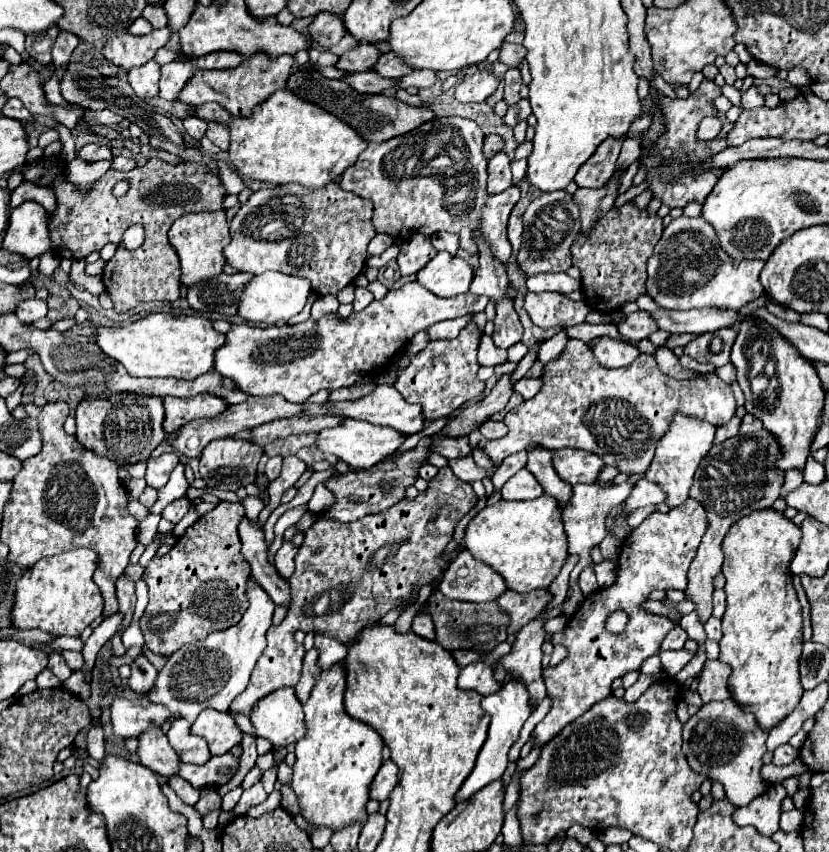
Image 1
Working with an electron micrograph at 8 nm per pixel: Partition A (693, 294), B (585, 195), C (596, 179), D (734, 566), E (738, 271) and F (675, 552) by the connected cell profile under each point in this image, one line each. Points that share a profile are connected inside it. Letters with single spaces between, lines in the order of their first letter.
A E
B
C
D
F

